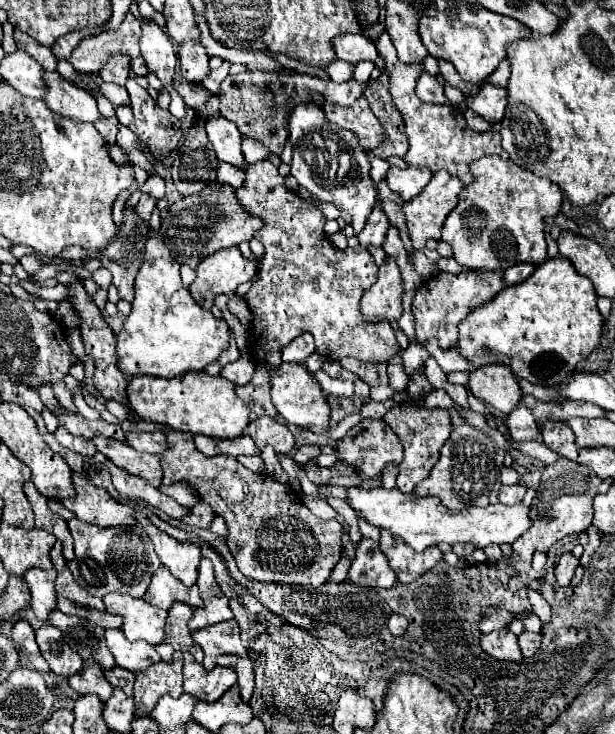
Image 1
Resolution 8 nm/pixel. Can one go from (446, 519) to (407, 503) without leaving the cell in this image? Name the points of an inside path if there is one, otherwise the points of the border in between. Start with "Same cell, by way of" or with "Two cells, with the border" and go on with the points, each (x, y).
Same cell, by way of (412, 519)

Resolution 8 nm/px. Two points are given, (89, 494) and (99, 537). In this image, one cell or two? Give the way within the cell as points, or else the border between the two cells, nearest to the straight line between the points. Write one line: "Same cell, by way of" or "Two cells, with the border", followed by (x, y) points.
Two cells, with the border (75, 517), (82, 520), (82, 522), (87, 522), (88, 524), (95, 524), (96, 526), (101, 526), (104, 528), (109, 528), (112, 526), (137, 525)

